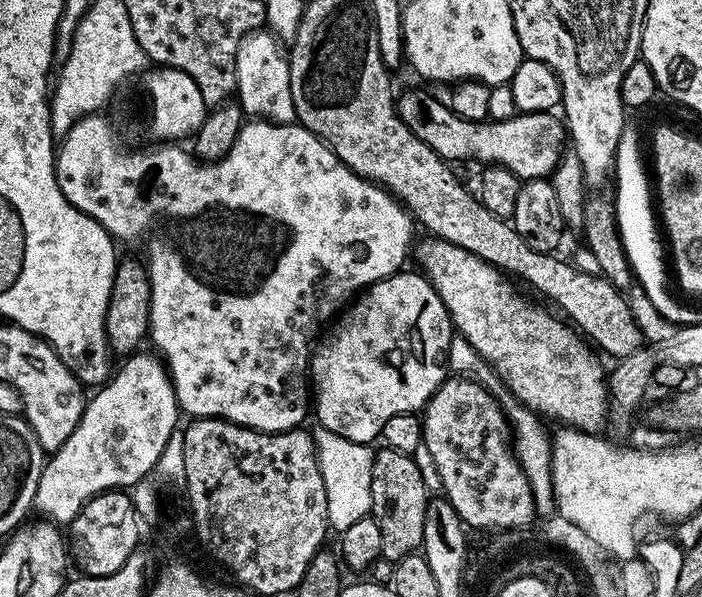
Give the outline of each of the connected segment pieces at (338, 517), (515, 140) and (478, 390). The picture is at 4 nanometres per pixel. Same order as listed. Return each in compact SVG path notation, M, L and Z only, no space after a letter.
M317 427L314 432L316 457L326 486L328 523L337 533L343 534L354 522L365 519L372 511L370 482L372 481L373 449L367 444L350 442L330 430Z
M412 88L401 96L399 93L394 103L396 112L412 133L449 162L481 160L481 165L505 168L527 182L551 177L565 155L566 124L555 111L521 112L508 120L467 120L454 114L443 99L420 88Z
M468 376L447 377L424 406L421 424L423 444L432 456L441 491L469 529L524 530L531 520L537 519L530 482L513 451L511 425L497 399L483 384Z

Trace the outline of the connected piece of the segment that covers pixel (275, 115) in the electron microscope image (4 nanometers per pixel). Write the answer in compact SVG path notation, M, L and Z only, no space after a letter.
M257 30L239 43L235 58L236 100L245 115L263 118L277 124L291 124L296 120L293 94L290 91L289 64L280 50L279 39L269 31Z

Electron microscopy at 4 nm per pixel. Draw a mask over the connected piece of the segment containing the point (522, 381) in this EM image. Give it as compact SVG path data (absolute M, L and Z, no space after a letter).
M424 239L428 240L422 241L421 244L419 241L414 248L414 260L416 256L417 262L420 263L419 271L427 276L433 290L442 298L452 320L453 329L464 336L477 354L491 365L493 371L500 377L501 383L525 407L541 417L549 416L552 420L561 420L559 422L561 425L579 428L581 432L603 433L609 413L606 368L600 365L601 357L585 343L581 333L559 315L551 316L546 309L531 304L524 296L519 296L515 288L517 285L505 279L501 269L470 254L470 250L462 250L462 246L454 246L445 240Z

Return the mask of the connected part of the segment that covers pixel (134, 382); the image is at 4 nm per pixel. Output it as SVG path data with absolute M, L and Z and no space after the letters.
M137 351L123 361L120 369L99 389L96 397L84 405L84 413L70 438L57 452L47 457L36 491L35 511L57 525L68 526L84 506L95 496L112 489L128 490L143 476L152 471L158 462L170 434L177 431L176 419L182 416L176 395L172 392L172 382L159 355L151 351Z

